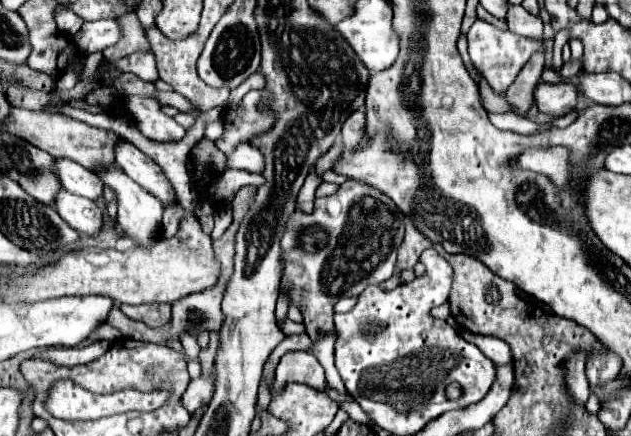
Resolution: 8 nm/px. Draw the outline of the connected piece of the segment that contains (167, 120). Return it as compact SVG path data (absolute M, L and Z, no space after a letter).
M127 97L127 111L133 115L139 131L159 143L181 141L185 137L185 129L169 115L161 111L161 105L149 97Z

